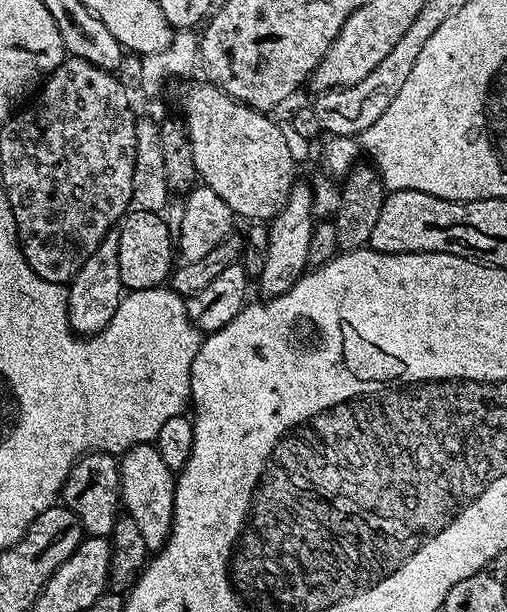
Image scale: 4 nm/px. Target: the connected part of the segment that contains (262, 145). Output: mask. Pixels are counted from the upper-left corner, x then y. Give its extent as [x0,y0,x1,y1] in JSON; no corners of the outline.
[183,82,295,222]

